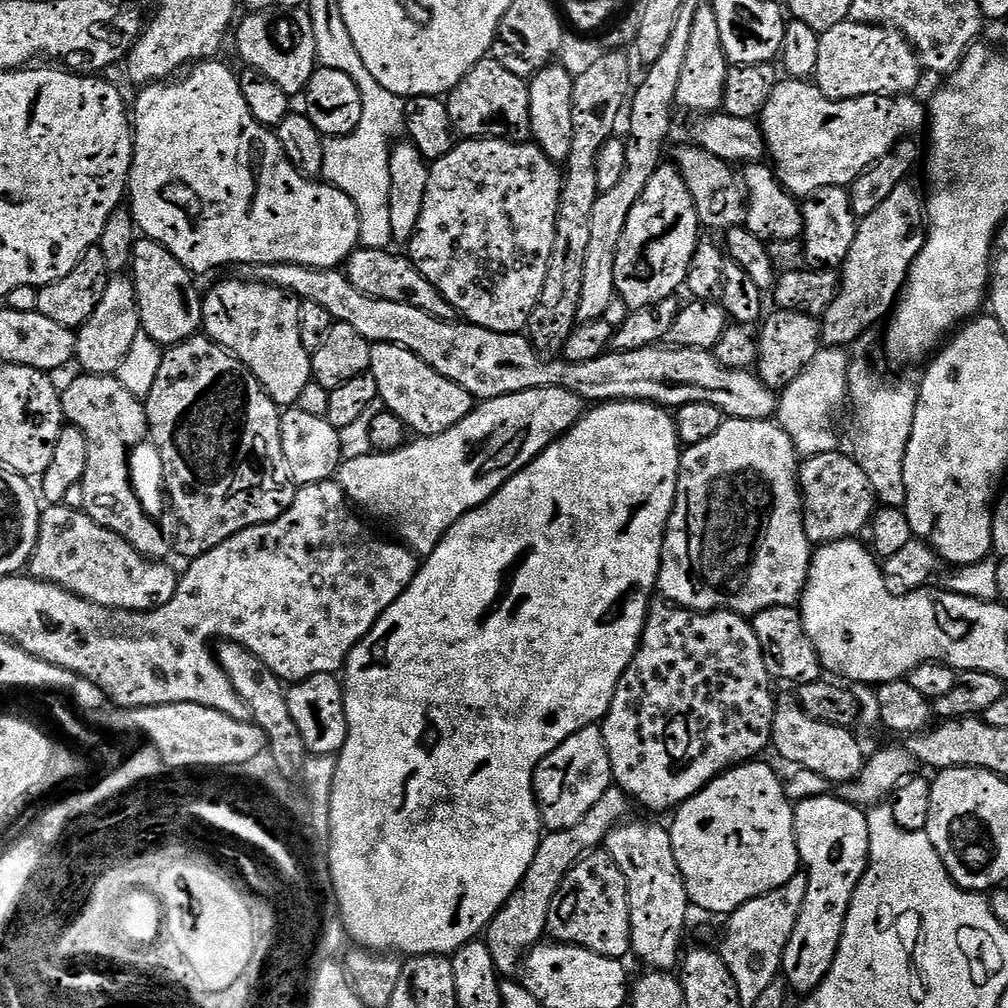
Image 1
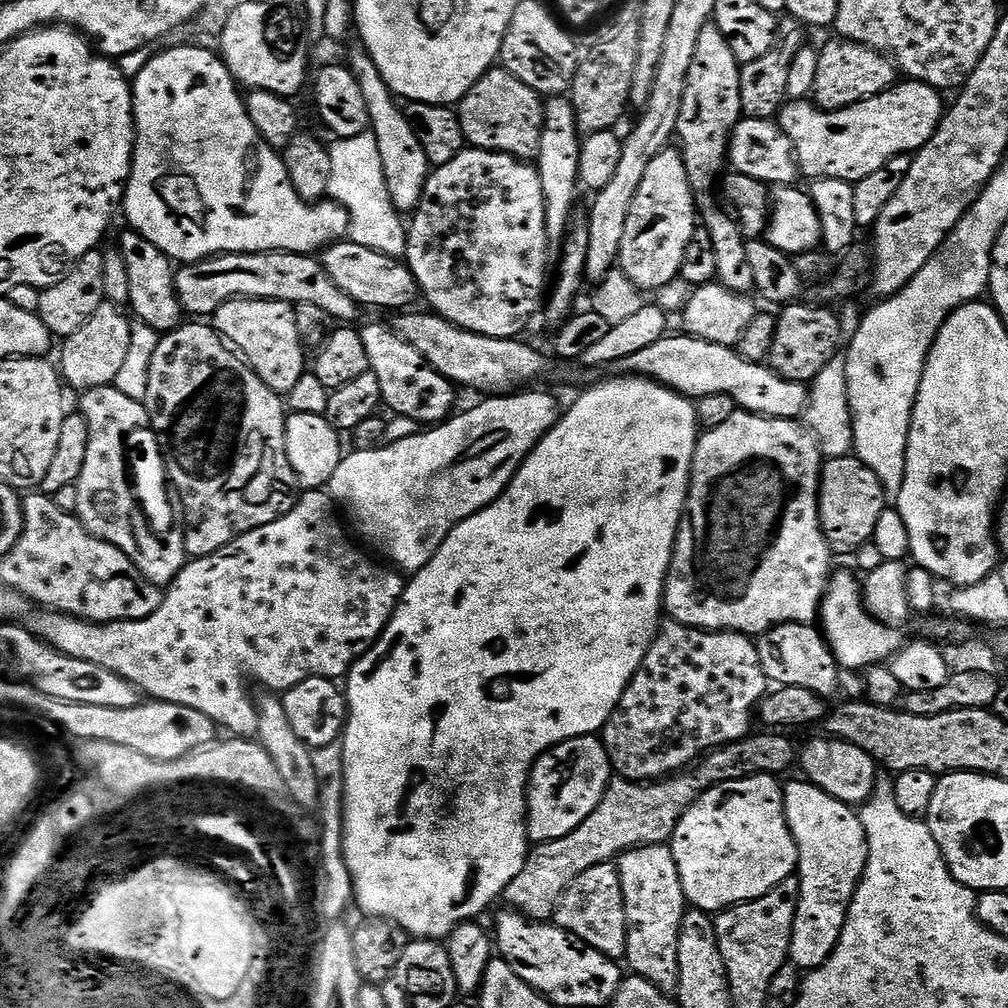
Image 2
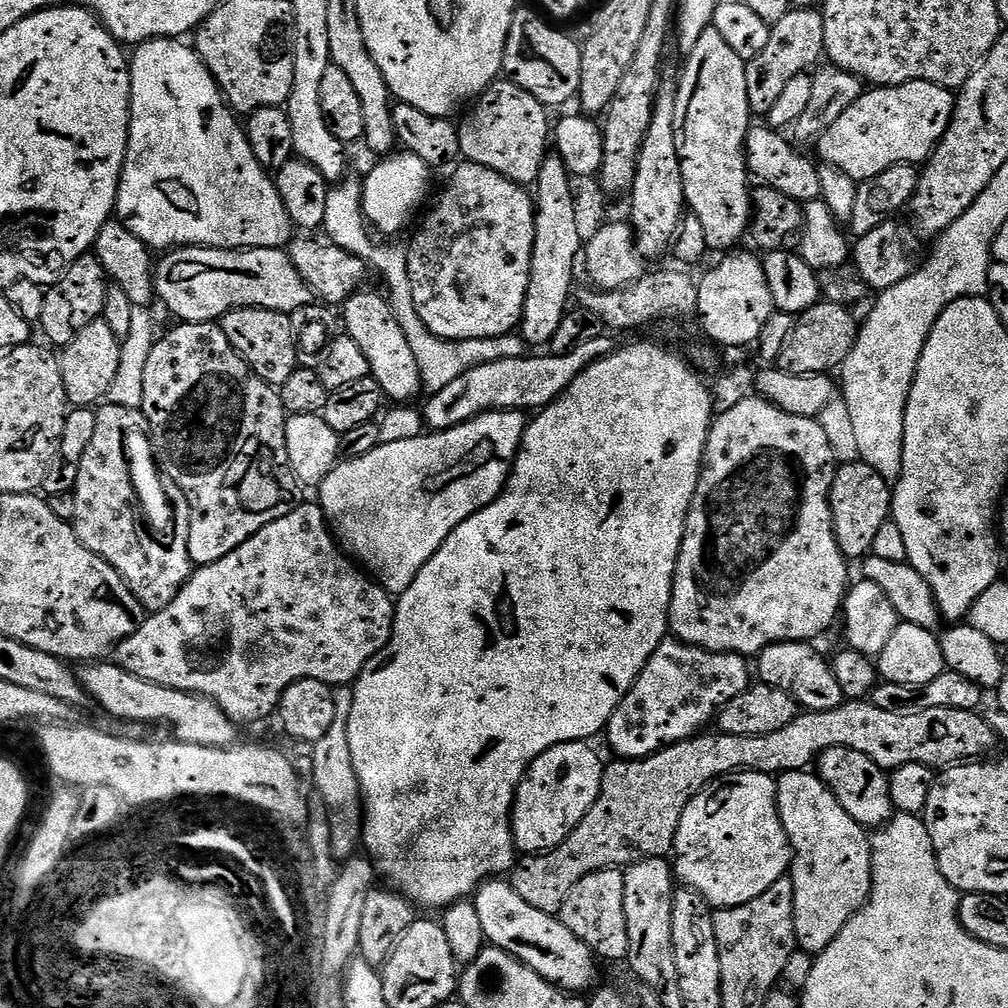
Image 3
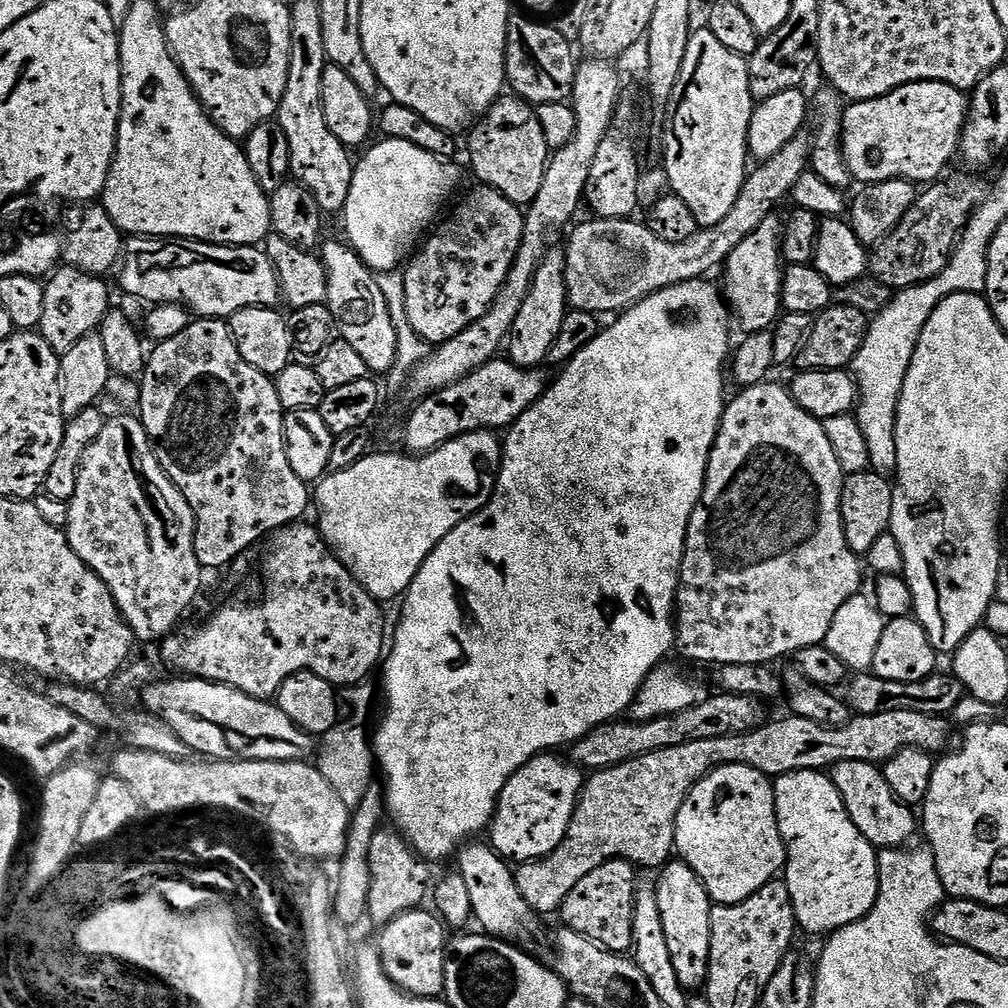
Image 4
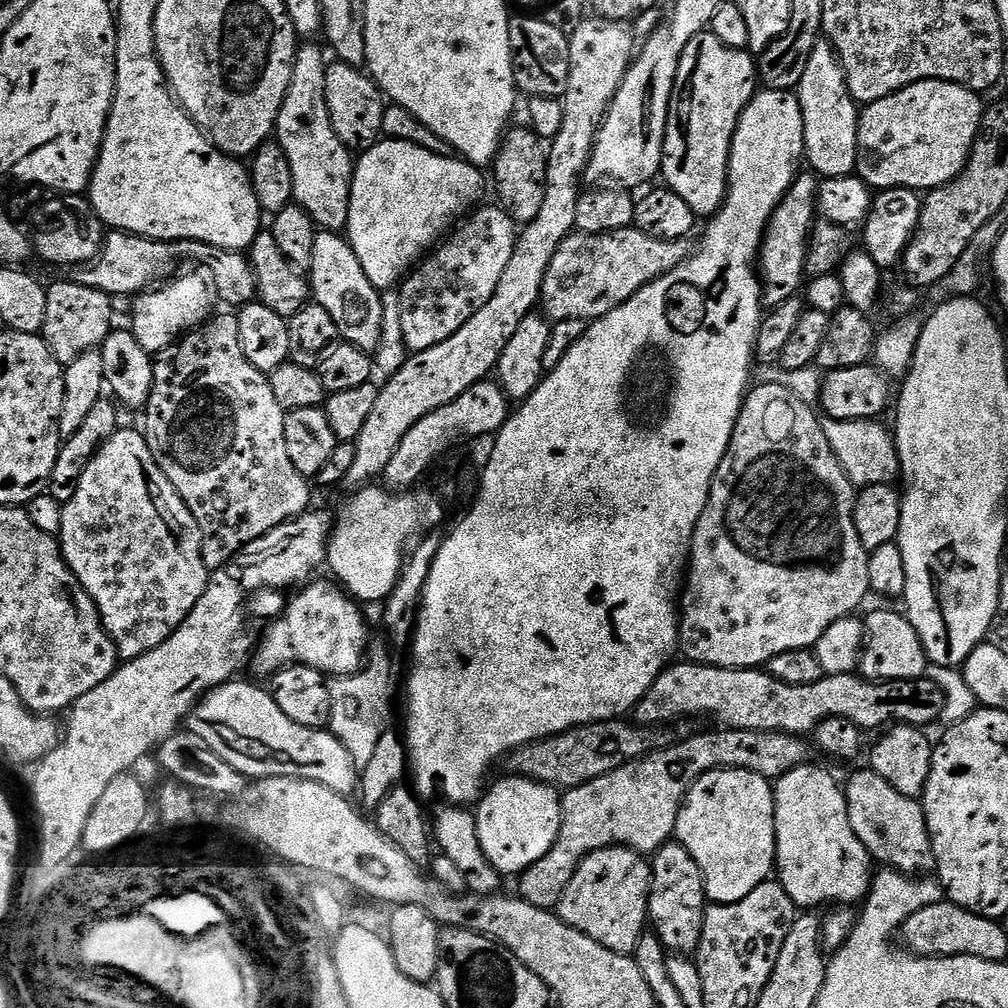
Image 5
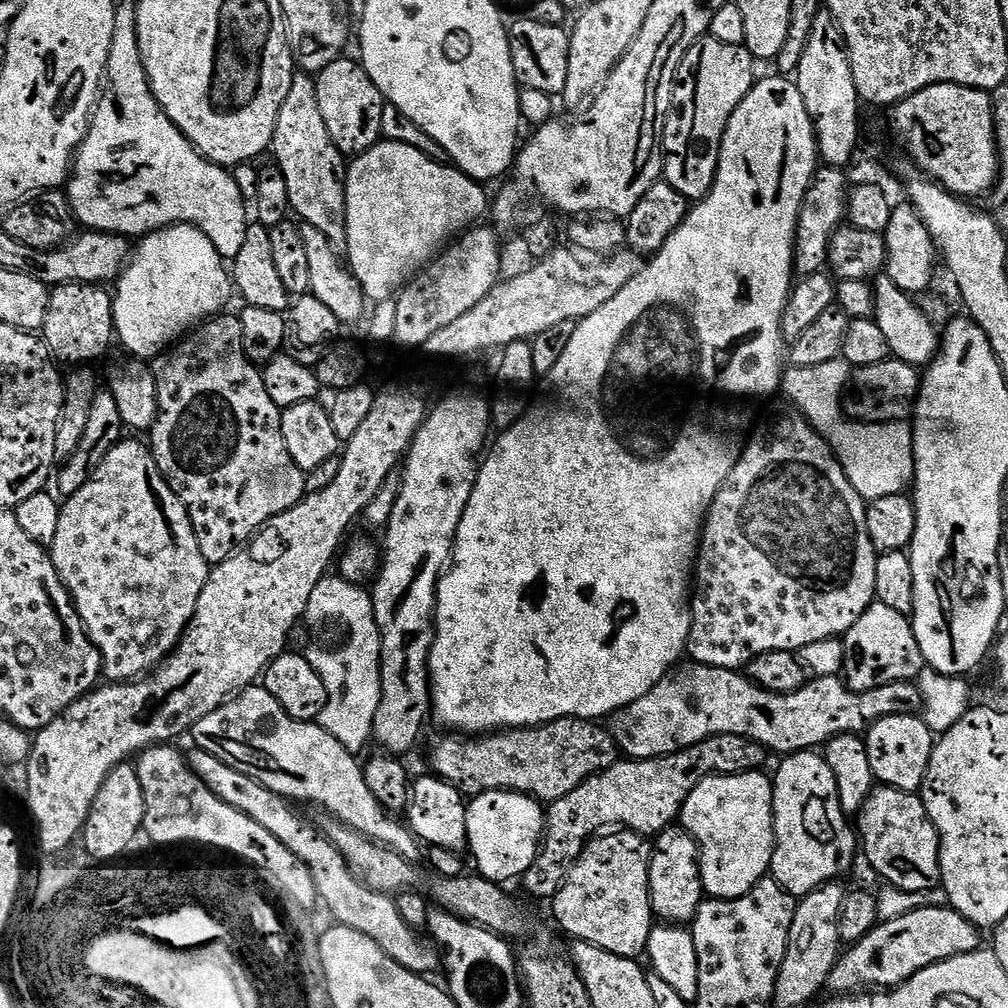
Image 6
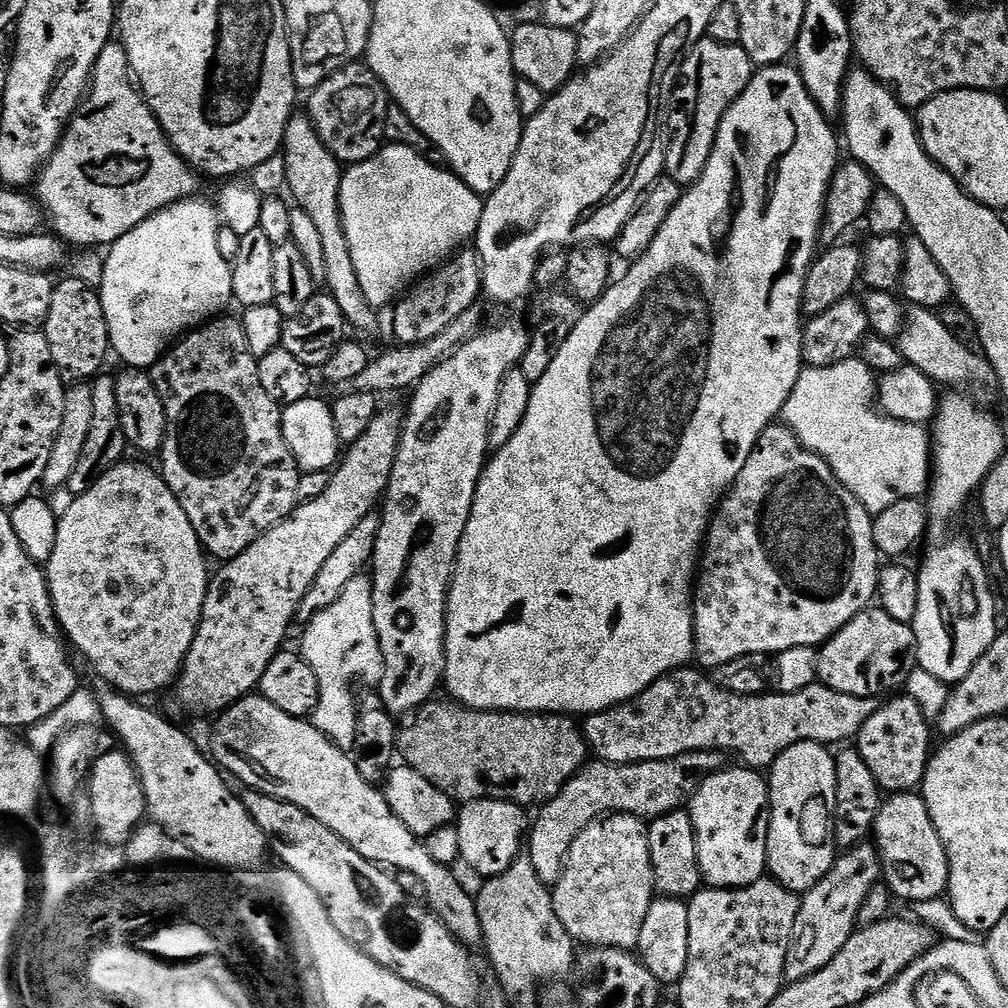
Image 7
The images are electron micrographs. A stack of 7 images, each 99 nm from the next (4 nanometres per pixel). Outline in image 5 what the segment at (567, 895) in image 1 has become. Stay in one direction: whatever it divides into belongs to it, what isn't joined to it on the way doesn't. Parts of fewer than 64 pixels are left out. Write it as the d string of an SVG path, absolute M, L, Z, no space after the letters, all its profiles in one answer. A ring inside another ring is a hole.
M623 846L603 848L591 852L580 863L554 911L574 930L606 946L606 950L632 956L646 932L651 885L652 866L641 853Z

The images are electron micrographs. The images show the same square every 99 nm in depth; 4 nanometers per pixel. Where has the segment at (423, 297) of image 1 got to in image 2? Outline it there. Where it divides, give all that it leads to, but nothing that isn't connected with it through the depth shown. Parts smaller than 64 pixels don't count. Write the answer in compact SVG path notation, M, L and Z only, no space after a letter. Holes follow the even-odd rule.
M347 238L329 244L322 252L322 263L326 274L338 286L354 298L354 302L368 308L400 308L396 310L408 310L421 295L420 287L416 285L414 274L409 270L403 259L387 256L378 250L370 250L366 246L358 246Z

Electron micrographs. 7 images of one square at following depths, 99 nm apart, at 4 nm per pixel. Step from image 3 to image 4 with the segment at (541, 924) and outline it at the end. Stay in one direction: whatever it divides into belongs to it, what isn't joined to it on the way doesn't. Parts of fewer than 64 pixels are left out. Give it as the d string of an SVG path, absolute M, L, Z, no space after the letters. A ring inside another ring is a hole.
M472 842L460 849L458 853L458 871L462 878L466 878L466 887L470 893L470 902L474 913L475 923L481 924L483 931L487 935L494 936L498 940L507 940L510 944L529 946L528 944L536 943L540 936L536 931L539 930L540 924L537 913L532 911L532 907L524 901L518 894L518 886L516 885L515 871L510 867L509 861L503 856L496 853L496 849L491 843L476 844L480 842Z

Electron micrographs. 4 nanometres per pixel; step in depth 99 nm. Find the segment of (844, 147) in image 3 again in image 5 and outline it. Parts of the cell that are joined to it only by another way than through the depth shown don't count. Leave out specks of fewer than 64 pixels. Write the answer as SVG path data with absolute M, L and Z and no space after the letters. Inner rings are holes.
M923 80L917 84L911 84L905 88L899 88L897 92L891 92L886 98L875 100L861 111L860 125L858 126L858 162L855 175L868 183L873 190L886 188L915 188L917 190L931 190L940 188L943 184L949 184L954 178L962 174L962 170L968 164L968 157L972 155L972 144L976 141L976 135L980 132L980 120L984 117L985 105L980 104L981 97L970 88L963 88L960 84L951 84L945 80Z

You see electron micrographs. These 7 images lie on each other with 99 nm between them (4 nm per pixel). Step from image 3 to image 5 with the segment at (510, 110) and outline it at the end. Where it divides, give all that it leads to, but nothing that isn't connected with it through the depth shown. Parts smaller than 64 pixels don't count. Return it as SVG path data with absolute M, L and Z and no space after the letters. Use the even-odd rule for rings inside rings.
M531 127L514 128L500 141L500 151L496 153L496 192L500 195L499 207L510 214L517 226L523 226L534 222L534 218L538 218L538 210L542 210L542 198L546 198L544 179L548 169L548 153Z

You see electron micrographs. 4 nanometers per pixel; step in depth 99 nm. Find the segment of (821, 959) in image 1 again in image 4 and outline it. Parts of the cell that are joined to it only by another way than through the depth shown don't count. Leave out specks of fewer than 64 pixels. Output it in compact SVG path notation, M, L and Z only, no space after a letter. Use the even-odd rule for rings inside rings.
M798 770L775 777L774 787L778 830L784 839L784 847L788 849L782 879L790 890L799 931L824 938L870 914L880 889L878 849L862 834L862 830L858 830L858 826L854 826L831 775L824 770Z

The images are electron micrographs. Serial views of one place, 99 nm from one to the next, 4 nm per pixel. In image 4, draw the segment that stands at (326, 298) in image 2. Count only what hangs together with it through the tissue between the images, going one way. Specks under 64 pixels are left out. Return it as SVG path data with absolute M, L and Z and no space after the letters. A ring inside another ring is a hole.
M137 236L127 241L119 272L121 293L144 298L149 306L183 306L200 318L230 318L243 308L276 308L282 300L280 275L267 251L256 246L225 246L204 244L201 240Z

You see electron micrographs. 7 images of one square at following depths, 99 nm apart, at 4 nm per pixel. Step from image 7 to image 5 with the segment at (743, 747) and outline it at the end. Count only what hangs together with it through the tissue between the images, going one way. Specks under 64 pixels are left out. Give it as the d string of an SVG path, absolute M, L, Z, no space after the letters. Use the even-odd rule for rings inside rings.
M683 663L665 668L636 705L634 716L641 725L668 726L677 718L700 715L713 716L721 720L721 725L743 728L746 732L788 732L792 736L804 736L815 733L816 727L828 716L846 718L861 730L868 730L883 729L893 722L928 726L924 724L937 723L943 714L944 694L927 678L877 682L865 680L859 674L826 674L810 686L790 686L778 682L767 670L709 668L706 664Z

